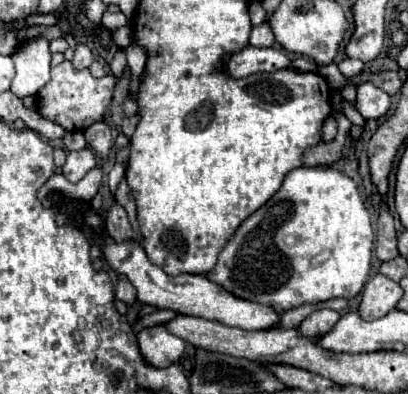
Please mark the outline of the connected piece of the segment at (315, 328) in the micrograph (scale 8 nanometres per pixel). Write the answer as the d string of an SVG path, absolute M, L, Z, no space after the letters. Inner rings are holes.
M317 309L309 317L303 319L303 323L299 325L299 331L307 339L317 339L317 337L325 335L327 331L331 331L331 327L339 321L339 317L341 315L333 309Z

